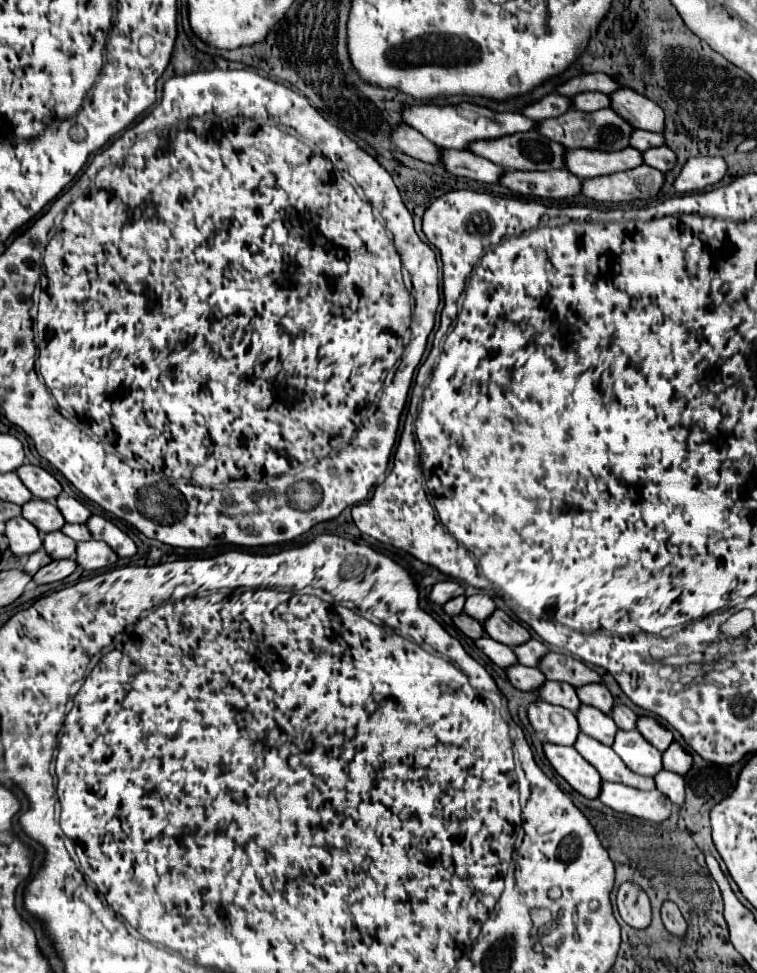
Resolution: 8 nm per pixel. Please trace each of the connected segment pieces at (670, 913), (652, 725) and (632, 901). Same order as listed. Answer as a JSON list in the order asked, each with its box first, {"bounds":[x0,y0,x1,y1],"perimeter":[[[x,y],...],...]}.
[{"bounds":[662,901,686,935],"perimeter":[[[664,901],[662,903],[662,921],[664,921],[664,925],[666,925],[666,929],[670,933],[684,935],[686,921],[684,921],[684,917],[682,917],[682,913],[680,913],[676,903],[672,903],[672,901]]]},{"bounds":[636,717,672,751],"perimeter":[[[638,717],[636,729],[644,735],[644,739],[648,743],[652,743],[658,751],[666,751],[666,747],[672,743],[672,731],[668,727],[664,727],[658,719],[654,717]]]},{"bounds":[616,883,650,929],"perimeter":[[[622,883],[616,895],[618,913],[634,929],[644,929],[650,925],[650,901],[646,891],[636,883]]]}]

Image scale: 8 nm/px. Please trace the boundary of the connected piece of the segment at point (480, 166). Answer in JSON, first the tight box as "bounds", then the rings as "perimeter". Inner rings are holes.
{"bounds":[442,149,504,183],"perimeter":[[[442,149],[442,167],[456,177],[476,179],[480,183],[496,183],[498,175],[502,175],[504,171],[484,157],[458,149]]]}

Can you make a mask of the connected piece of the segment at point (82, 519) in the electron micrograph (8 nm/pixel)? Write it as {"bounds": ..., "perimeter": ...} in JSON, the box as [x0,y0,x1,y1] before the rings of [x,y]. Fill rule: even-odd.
{"bounds":[56,493,90,523],"perimeter":[[[60,493],[58,495],[56,507],[60,509],[60,513],[64,515],[64,519],[68,523],[86,523],[86,519],[90,517],[90,511],[80,501],[68,497],[66,493]]]}

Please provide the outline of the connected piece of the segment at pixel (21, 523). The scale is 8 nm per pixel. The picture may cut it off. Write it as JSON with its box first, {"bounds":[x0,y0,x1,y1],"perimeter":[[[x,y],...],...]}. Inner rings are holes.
{"bounds":[4,517,42,557],"perimeter":[[[14,517],[6,523],[6,533],[4,533],[10,541],[10,551],[18,557],[22,555],[30,555],[34,551],[38,551],[42,547],[38,529],[26,521],[24,517]]]}

